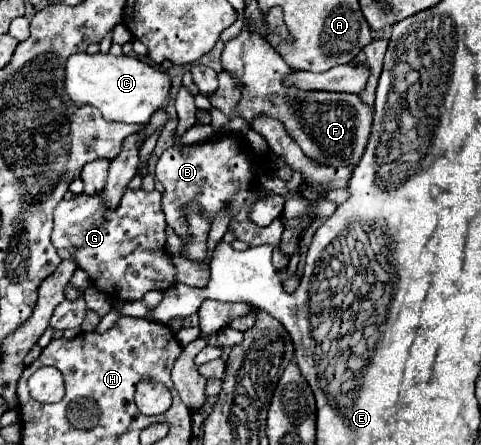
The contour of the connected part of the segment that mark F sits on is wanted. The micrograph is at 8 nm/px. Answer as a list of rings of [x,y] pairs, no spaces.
[[[248,28],[238,38],[226,42],[222,52],[222,68],[234,72],[242,82],[242,98],[234,112],[252,124],[258,116],[270,116],[284,124],[288,136],[302,148],[302,152],[324,166],[356,166],[364,154],[370,126],[372,108],[360,100],[358,94],[340,92],[308,92],[284,82],[286,76],[294,74],[284,58],[258,34],[250,34]]]

